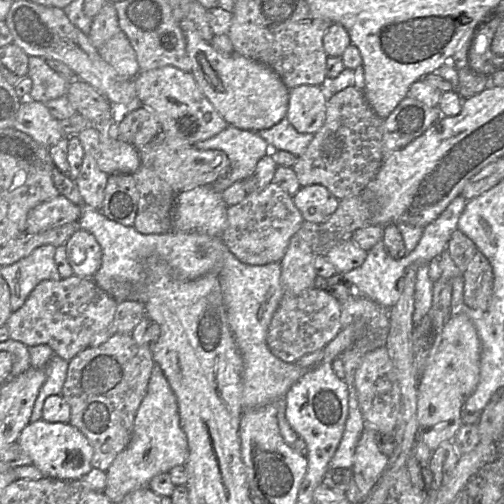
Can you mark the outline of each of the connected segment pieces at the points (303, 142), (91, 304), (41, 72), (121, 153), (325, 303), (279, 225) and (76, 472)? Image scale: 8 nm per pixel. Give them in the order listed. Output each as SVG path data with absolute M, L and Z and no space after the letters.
M284 117L272 127L256 131L271 150L285 150L300 156L313 138L313 134L298 132Z
M73 274L58 281L43 280L33 289L23 306L12 312L5 326L12 340L22 342L27 347L46 344L52 348L54 355L70 361L79 352L95 345L102 332L111 329L117 303L91 278L82 278Z
M29 56L28 77L33 86L27 100L46 102L66 95L69 82L51 69L45 59Z
M88 126L77 137L85 153L90 154L108 175L133 174L141 165L137 148L120 139L100 138L94 126Z
M314 287L300 294L284 293L268 327L266 341L277 358L294 363L301 356L312 353L330 342L342 328L341 304L323 289Z
M271 181L262 190L249 193L239 203L227 207L227 224L221 238L239 261L265 265L280 261L290 238L303 223L304 219L292 196Z
M38 420L30 422L20 433L18 444L31 458L32 464L45 477L77 481L93 468L91 460L94 449L87 437L75 426L61 422Z

